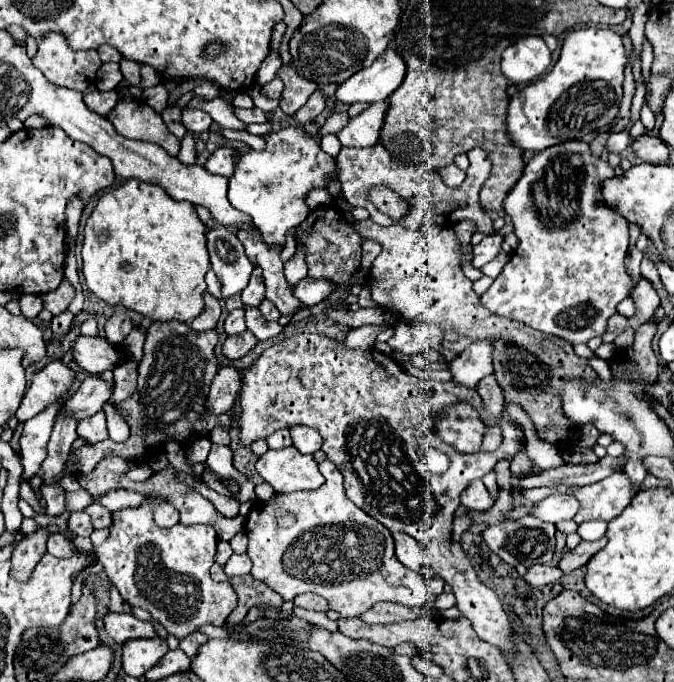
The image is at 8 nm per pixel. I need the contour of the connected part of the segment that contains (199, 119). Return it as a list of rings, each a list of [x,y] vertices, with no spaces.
[[[184,109],[182,111],[182,123],[186,129],[190,129],[194,133],[202,133],[202,131],[210,129],[212,117],[200,109]]]

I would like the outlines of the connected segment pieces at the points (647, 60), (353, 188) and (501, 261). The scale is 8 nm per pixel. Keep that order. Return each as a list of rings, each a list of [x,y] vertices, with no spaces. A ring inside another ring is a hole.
[[[644,43],[642,47],[642,75],[644,75],[644,83],[648,85],[648,79],[650,79],[650,65],[652,65],[652,45],[650,43]]]
[[[376,143],[376,145],[368,147],[368,149],[366,147],[364,149],[342,147],[340,155],[336,157],[336,175],[338,175],[340,183],[342,183],[342,191],[344,191],[346,201],[350,205],[356,205],[356,207],[364,207],[369,212],[369,218],[374,223],[378,223],[378,225],[394,225],[394,223],[398,223],[398,225],[402,225],[406,229],[420,229],[426,223],[439,226],[444,224],[445,227],[448,224],[453,226],[458,221],[462,221],[462,219],[470,219],[470,221],[474,221],[478,225],[478,231],[492,233],[494,231],[492,229],[492,219],[482,211],[482,207],[478,203],[480,187],[488,179],[492,163],[490,163],[488,155],[484,151],[480,151],[478,147],[468,151],[468,159],[470,159],[470,167],[466,171],[466,181],[458,189],[446,187],[442,183],[440,175],[428,165],[412,167],[412,165],[396,163],[380,143]],[[380,185],[390,187],[400,199],[404,199],[410,205],[408,213],[402,219],[394,221],[392,217],[384,215],[368,201],[368,191],[372,187],[380,187]]]
[[[500,251],[498,253],[498,257],[496,259],[492,259],[490,263],[486,263],[480,271],[484,273],[484,275],[488,275],[488,277],[492,277],[492,279],[496,279],[500,273],[502,273],[502,269],[504,269],[504,265],[510,261],[510,255],[506,253],[506,251]]]

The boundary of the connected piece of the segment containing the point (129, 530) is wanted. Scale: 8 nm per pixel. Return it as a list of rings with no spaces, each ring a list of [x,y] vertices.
[[[160,495],[144,497],[146,501],[142,505],[112,513],[110,535],[96,549],[96,557],[104,565],[106,575],[128,605],[146,609],[178,639],[206,623],[222,625],[236,607],[236,591],[230,583],[216,583],[210,577],[218,543],[214,525],[174,525],[160,529],[154,523],[154,505],[166,499]]]

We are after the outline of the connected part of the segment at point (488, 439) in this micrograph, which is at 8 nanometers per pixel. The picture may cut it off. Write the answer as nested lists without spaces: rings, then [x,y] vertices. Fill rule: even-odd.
[[[496,427],[494,429],[488,429],[486,435],[484,435],[482,449],[484,451],[494,451],[498,445],[500,445],[500,431],[496,431]]]

